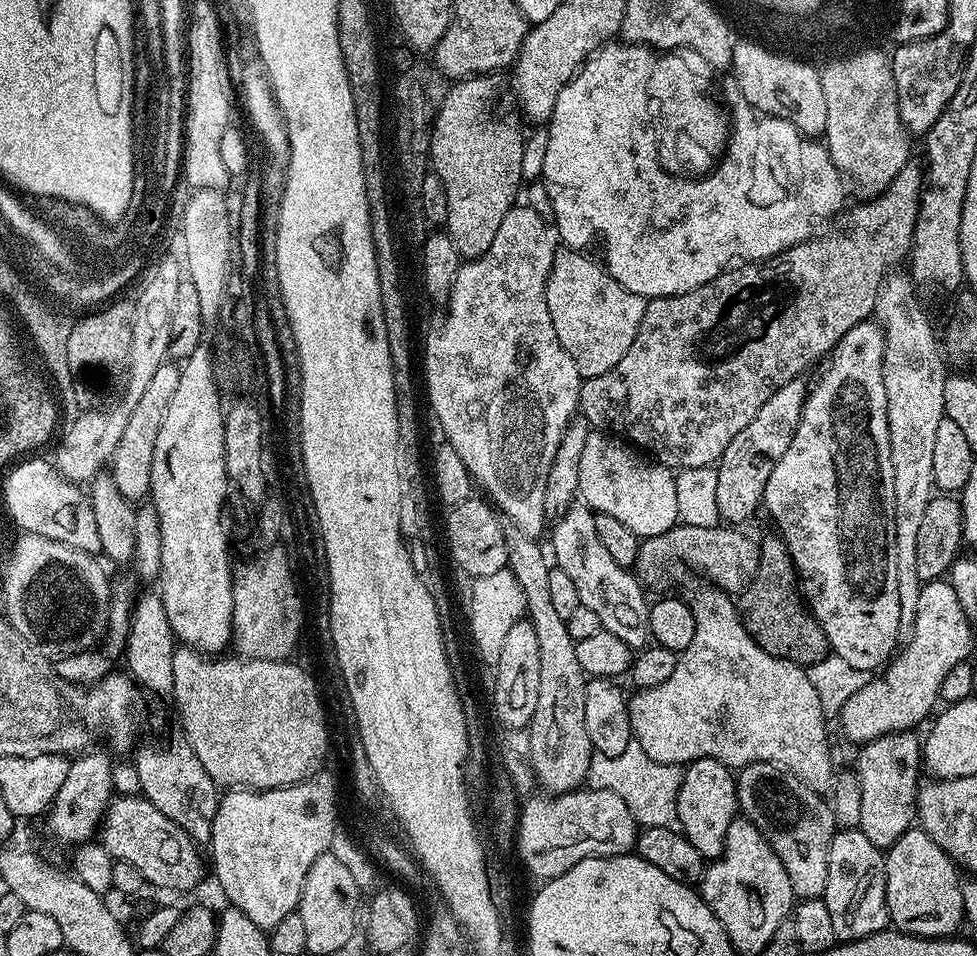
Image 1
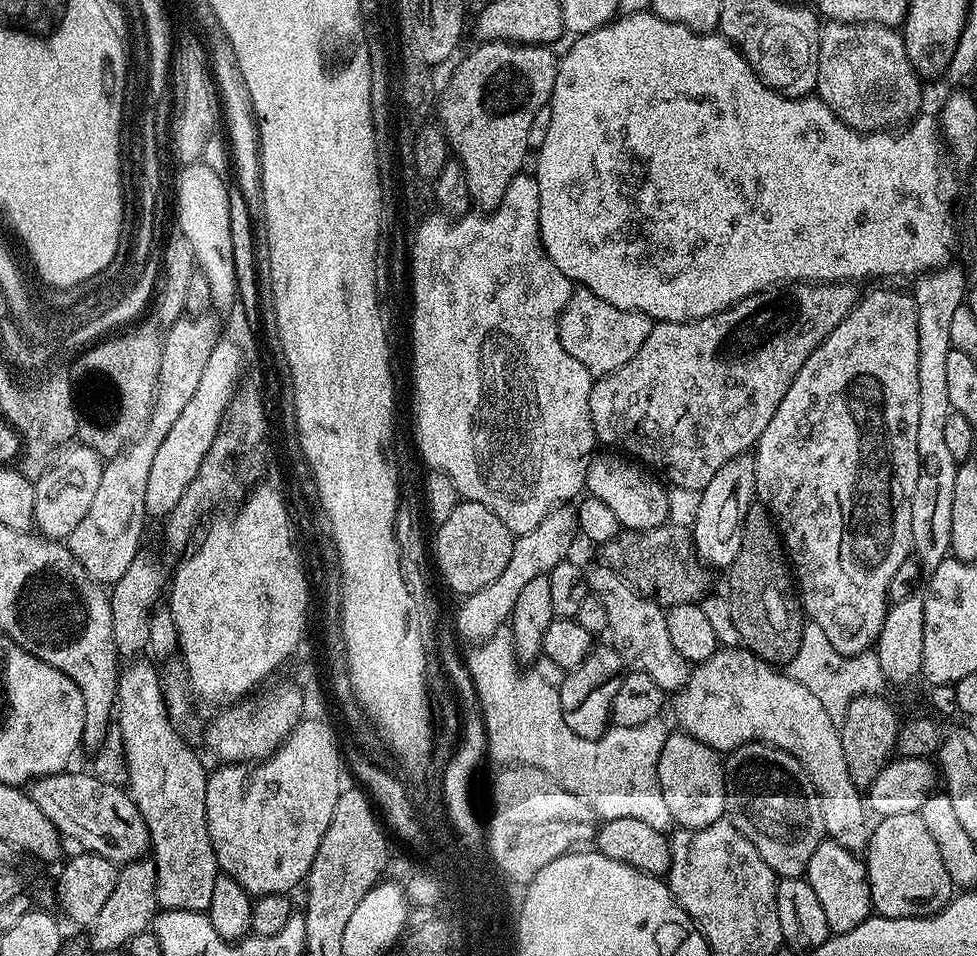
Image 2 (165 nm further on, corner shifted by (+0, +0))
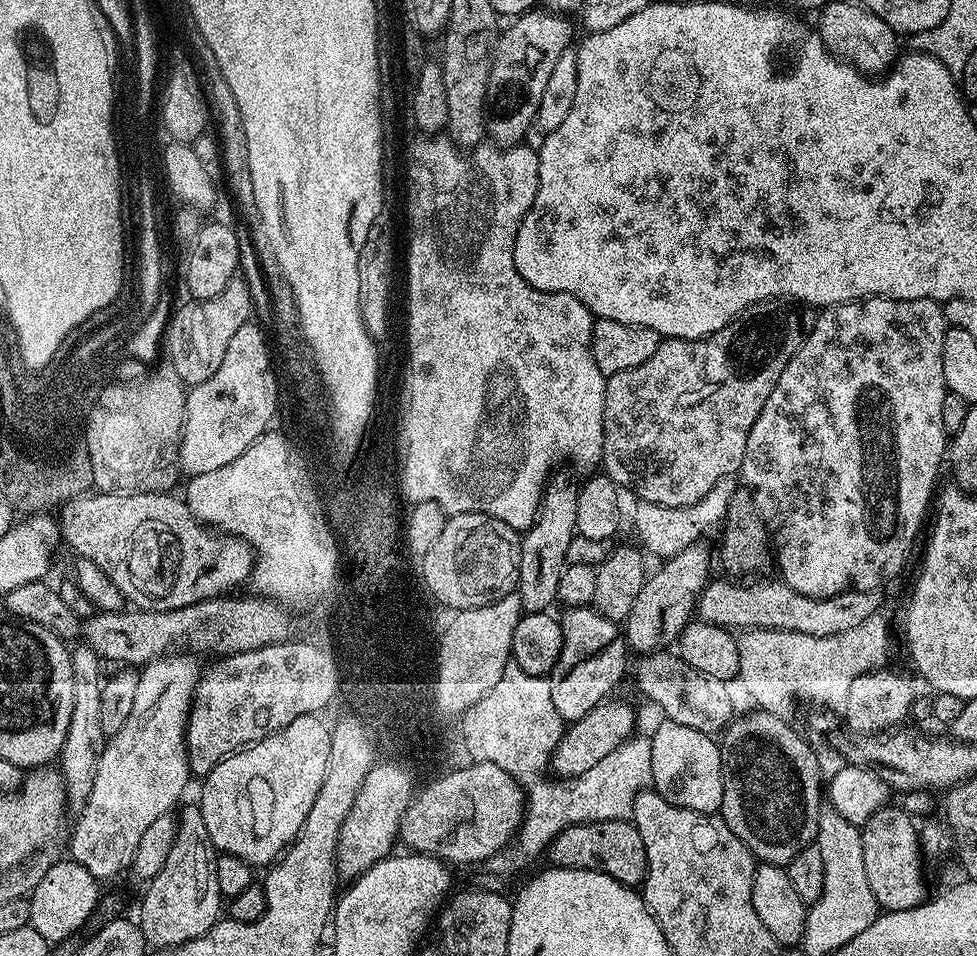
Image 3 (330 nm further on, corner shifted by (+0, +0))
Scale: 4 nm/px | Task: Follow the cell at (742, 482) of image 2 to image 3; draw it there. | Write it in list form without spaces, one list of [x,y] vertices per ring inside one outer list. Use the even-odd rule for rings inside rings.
[[[703,543],[692,544],[678,555],[665,559],[660,572],[653,576],[651,573],[645,579],[638,598],[634,598],[634,606],[630,606],[628,619],[622,624],[624,639],[633,653],[651,654],[679,641],[682,630],[693,619],[700,591],[710,582],[708,567],[712,560],[704,547]]]

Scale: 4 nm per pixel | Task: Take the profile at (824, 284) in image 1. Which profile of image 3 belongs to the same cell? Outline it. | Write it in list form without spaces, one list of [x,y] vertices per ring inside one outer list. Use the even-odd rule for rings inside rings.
[[[774,299],[750,306],[747,312],[736,317],[732,323],[709,336],[703,336],[697,340],[661,339],[658,350],[654,350],[654,354],[650,354],[650,358],[646,358],[642,366],[634,366],[630,370],[622,370],[618,374],[607,377],[604,381],[606,402],[604,403],[604,459],[602,461],[602,468],[606,475],[621,489],[632,488],[637,501],[654,502],[658,506],[690,506],[706,498],[714,482],[735,477],[740,471],[742,458],[746,454],[746,438],[750,438],[750,430],[754,422],[758,422],[758,414],[762,414],[762,406],[766,406],[766,398],[770,398],[770,390],[778,386],[778,378],[782,378],[782,370],[786,370],[790,358],[794,358],[800,343],[805,338],[806,320],[804,324],[803,318],[792,308],[795,307],[791,303]]]

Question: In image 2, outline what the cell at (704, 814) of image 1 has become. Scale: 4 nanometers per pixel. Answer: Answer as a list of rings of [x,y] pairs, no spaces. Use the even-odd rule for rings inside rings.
[[[679,730],[666,738],[666,746],[662,746],[662,754],[658,758],[658,782],[662,786],[662,798],[666,798],[673,825],[705,828],[725,819],[726,794],[721,753],[698,742],[698,738]]]

